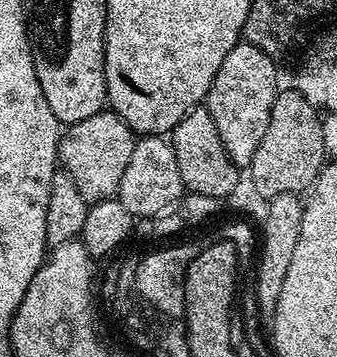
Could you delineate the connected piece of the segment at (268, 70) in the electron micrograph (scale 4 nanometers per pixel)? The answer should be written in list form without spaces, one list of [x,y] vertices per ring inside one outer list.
[[[241,40],[226,52],[226,60],[222,60],[218,76],[214,76],[214,84],[210,84],[206,105],[218,127],[222,148],[226,148],[237,168],[251,167],[254,152],[258,152],[258,144],[262,144],[262,136],[266,136],[266,124],[270,124],[270,108],[274,108],[278,93],[276,66],[272,62],[275,62],[273,55]]]

